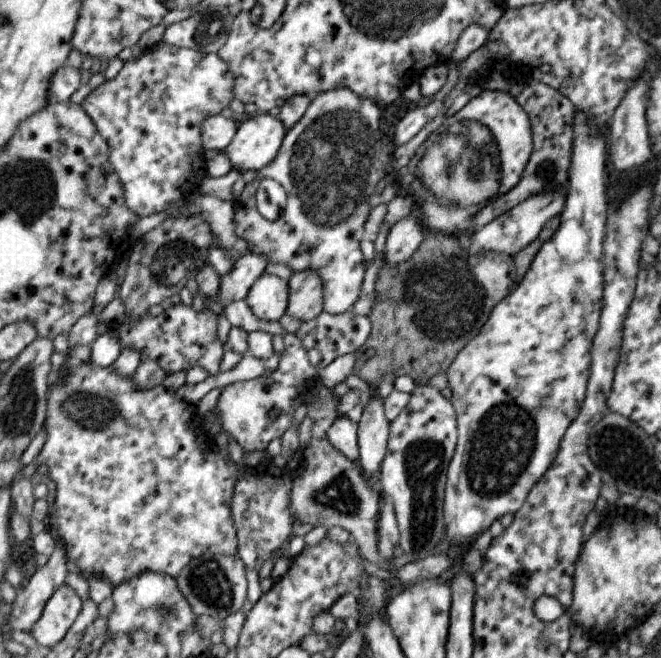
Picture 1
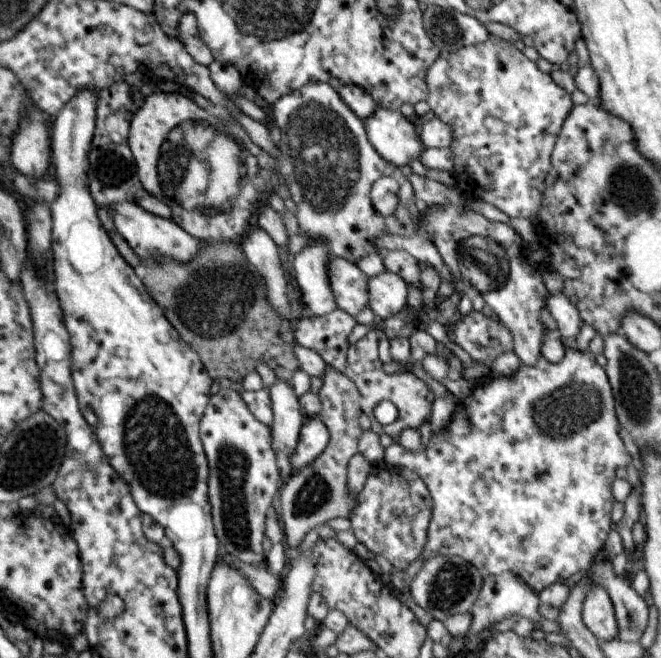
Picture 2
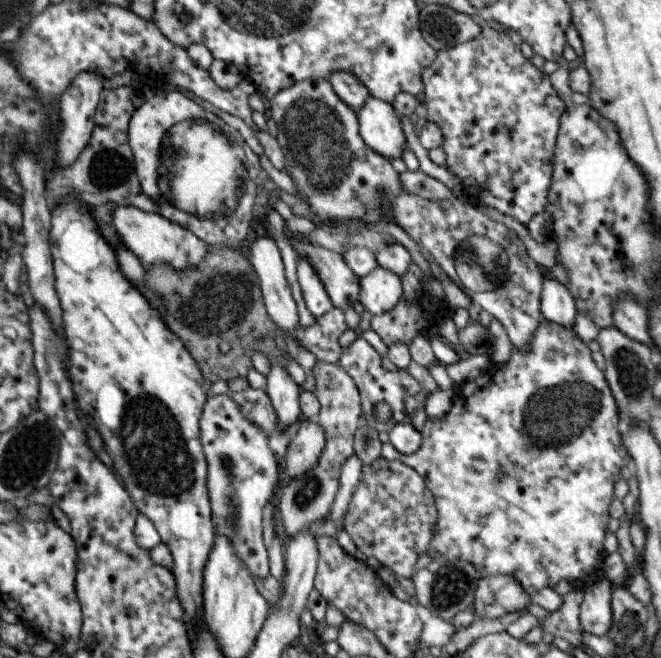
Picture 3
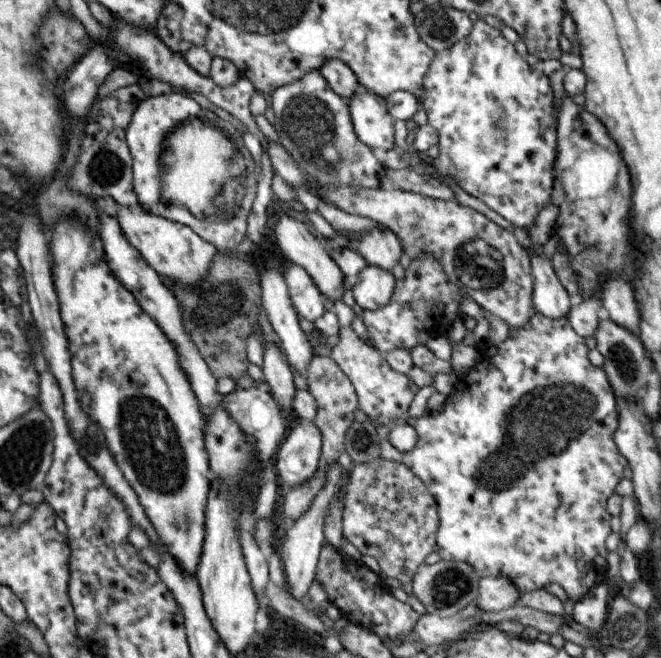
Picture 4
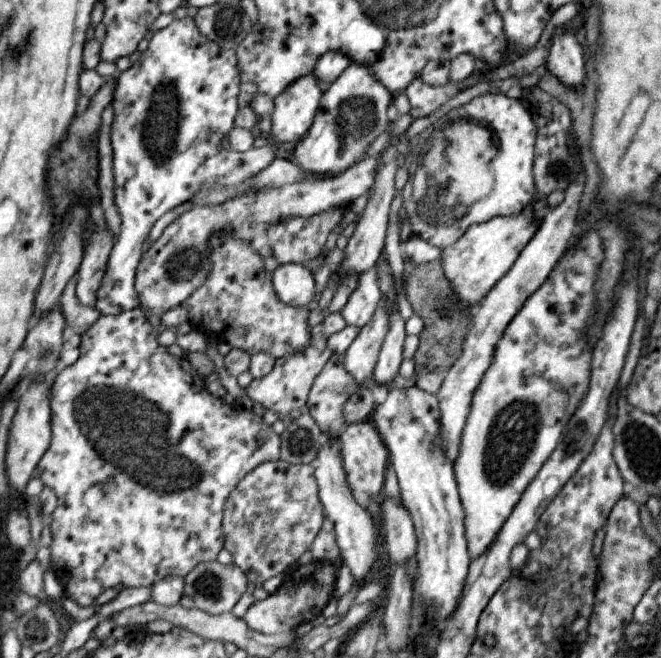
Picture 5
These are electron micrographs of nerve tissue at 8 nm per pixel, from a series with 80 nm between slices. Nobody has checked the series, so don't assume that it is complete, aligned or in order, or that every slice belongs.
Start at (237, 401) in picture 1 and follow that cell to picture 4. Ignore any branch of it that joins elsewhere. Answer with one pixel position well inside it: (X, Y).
(384, 395)

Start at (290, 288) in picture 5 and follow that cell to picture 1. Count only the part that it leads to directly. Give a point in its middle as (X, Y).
(268, 297)

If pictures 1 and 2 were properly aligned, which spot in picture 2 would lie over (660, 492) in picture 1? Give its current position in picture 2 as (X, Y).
(0, 492)

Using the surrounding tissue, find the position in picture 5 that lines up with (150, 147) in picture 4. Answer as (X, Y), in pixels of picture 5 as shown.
(510, 147)

